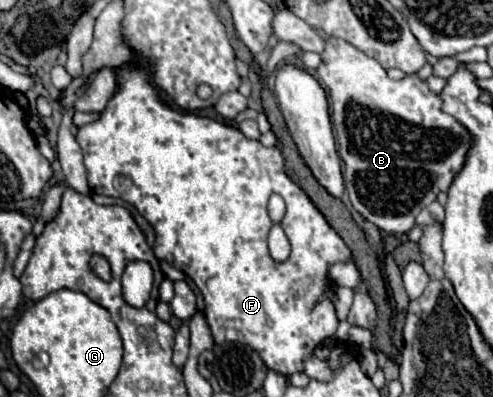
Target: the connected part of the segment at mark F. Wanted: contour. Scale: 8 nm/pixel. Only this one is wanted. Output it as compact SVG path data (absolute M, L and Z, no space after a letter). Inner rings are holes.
M122 64L118 66L114 72L118 72L118 92L110 98L110 104L106 104L106 108L100 112L100 118L82 126L76 134L76 140L84 152L84 166L88 170L88 184L92 188L92 192L98 194L106 194L106 196L116 196L122 198L124 202L132 204L154 228L156 232L156 244L154 244L154 254L158 260L164 260L168 264L172 264L174 268L182 270L186 276L190 276L194 280L194 284L200 288L202 296L204 296L204 318L210 326L210 332L214 336L216 344L224 344L224 342L240 342L240 344L248 344L250 348L254 348L264 364L282 374L282 376L292 376L296 372L304 370L304 360L310 358L314 354L314 350L328 338L332 338L336 334L338 328L338 318L334 312L334 292L332 292L332 284L328 278L328 268L336 262L352 262L352 252L350 248L344 244L344 240L340 238L340 234L326 222L326 218L322 216L322 212L314 206L314 202L308 198L308 194L286 174L286 166L284 166L284 156L278 148L266 148L262 146L258 140L248 140L238 128L234 126L226 126L220 124L212 118L206 116L196 116L196 114L180 114L178 110L170 108L168 104L164 104L158 96L156 86L150 82L152 76L148 72L148 68L138 66L138 64ZM272 194L280 194L286 202L286 214L280 222L282 230L286 232L292 252L290 258L284 262L274 262L270 258L268 252L268 232L272 228L270 224L270 216L268 216L268 198Z

